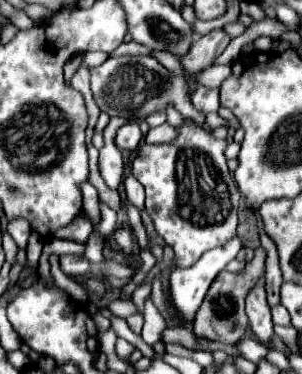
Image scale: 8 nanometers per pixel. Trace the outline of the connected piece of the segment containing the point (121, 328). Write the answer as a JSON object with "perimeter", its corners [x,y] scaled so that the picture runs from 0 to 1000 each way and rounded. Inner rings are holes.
{"perimeter":[[[368,845],[361,856],[368,856],[368,877],[381,882],[381,893],[387,893],[394,904],[414,904],[414,909],[421,909],[421,914],[434,914],[440,925],[454,925],[454,936],[467,936],[467,941],[474,941],[474,952],[487,952],[487,957],[507,957],[507,952],[513,952],[507,930],[500,930],[500,925],[487,925],[487,920],[467,909],[467,898],[440,893],[440,888],[434,888],[434,877],[421,872],[421,861],[414,861],[407,850]]]}

